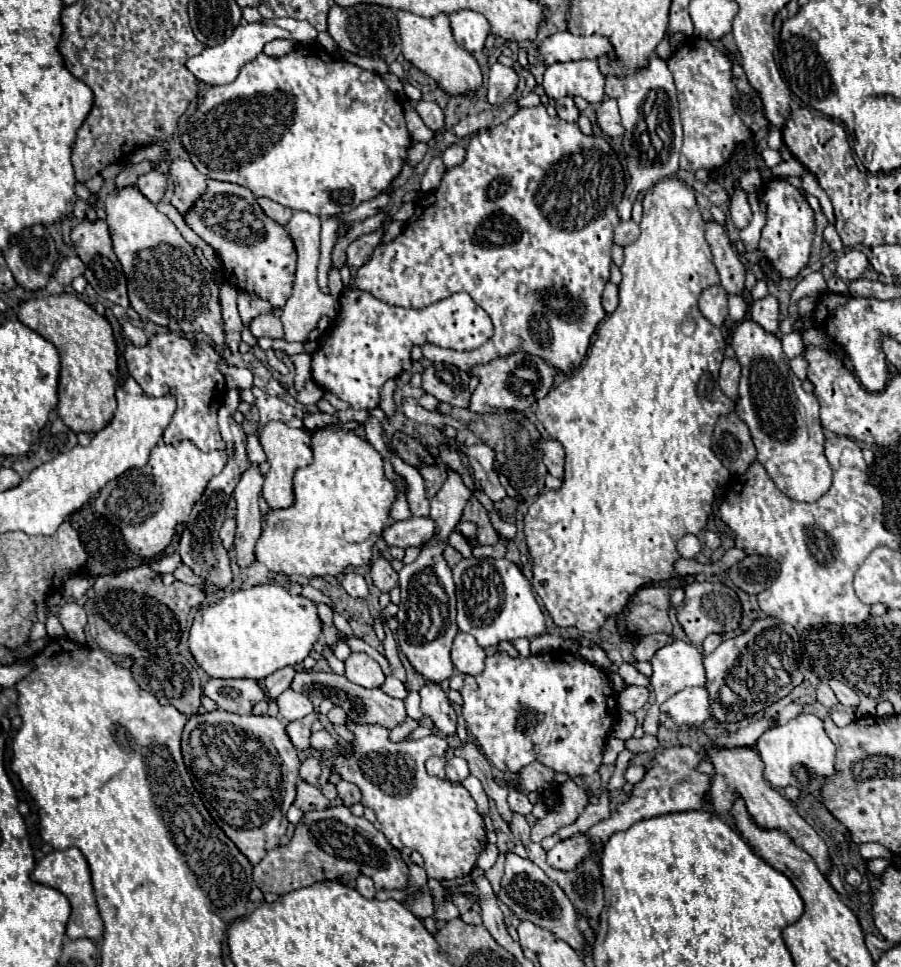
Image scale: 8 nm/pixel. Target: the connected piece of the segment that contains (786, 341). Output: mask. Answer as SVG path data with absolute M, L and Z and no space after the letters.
M795 333L783 335L783 337L781 337L781 343L783 343L783 351L785 351L785 355L787 355L789 359L801 355L801 351L803 351L803 341L801 341L801 337L795 335Z

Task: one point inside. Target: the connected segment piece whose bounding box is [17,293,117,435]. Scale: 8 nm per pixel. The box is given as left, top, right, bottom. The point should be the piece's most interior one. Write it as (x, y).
(84, 339)

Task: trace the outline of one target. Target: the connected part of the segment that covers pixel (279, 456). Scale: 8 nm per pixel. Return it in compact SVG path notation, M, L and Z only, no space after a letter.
M271 421L269 425L259 429L259 441L261 441L267 461L271 465L269 473L265 475L263 497L271 509L287 509L289 505L293 505L293 475L295 475L295 471L299 467L313 463L311 433L307 429L293 429L281 421Z

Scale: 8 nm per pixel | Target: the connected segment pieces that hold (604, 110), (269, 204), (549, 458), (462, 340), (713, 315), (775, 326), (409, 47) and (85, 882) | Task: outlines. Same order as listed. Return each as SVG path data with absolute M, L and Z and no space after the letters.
M605 99L601 103L601 107L597 109L597 123L599 123L601 131L609 137L621 137L621 133L625 133L625 129L621 129L619 109L617 109L615 99Z
M259 197L259 199L257 199L257 203L261 205L261 209L265 211L265 215L267 215L267 217L271 217L273 221L277 221L277 223L281 223L281 225L285 225L285 223L289 221L289 217L293 215L293 211L291 211L291 209L283 207L283 205L279 205L279 203L275 203L275 201L271 201L271 199L267 199L267 197Z
M541 439L539 441L541 449L543 449L543 461L549 469L549 473L557 479L563 479L563 467L565 467L565 451L561 447L559 441L553 441L553 439Z
M355 287L345 289L339 301L343 309L339 317L333 321L333 325L319 339L317 353L313 353L313 379L325 391L351 403L353 409L373 409L379 405L379 393L381 393L383 383L411 369L411 347L413 345L433 343L439 347L455 349L455 351L473 351L481 347L493 335L491 317L469 297L469 293L453 293L453 297L437 301L419 311L387 305L375 299L371 293L355 289Z
M721 285L707 287L699 297L699 309L707 321L711 321L715 327L721 327L727 317L727 295L723 287Z
M773 295L753 301L751 305L751 319L761 325L767 333L779 335L779 307L777 307L777 299Z
M397 11L397 21L399 21L399 35L401 35L401 49L403 55L409 63L425 71L429 77L437 81L437 85L447 91L447 93L469 93L481 87L483 77L481 69L471 53L461 49L457 41L453 39L449 17L447 15L437 15L431 19L419 17L409 11Z
M69 847L65 851L53 851L53 853L49 853L43 861L37 863L37 867L33 871L33 879L37 883L49 885L49 887L61 891L69 899L69 903L71 903L71 917L69 917L67 931L65 931L65 935L69 939L83 939L85 937L85 939L99 941L103 937L103 921L101 921L99 911L97 911L89 865L87 865L85 855L77 847Z

